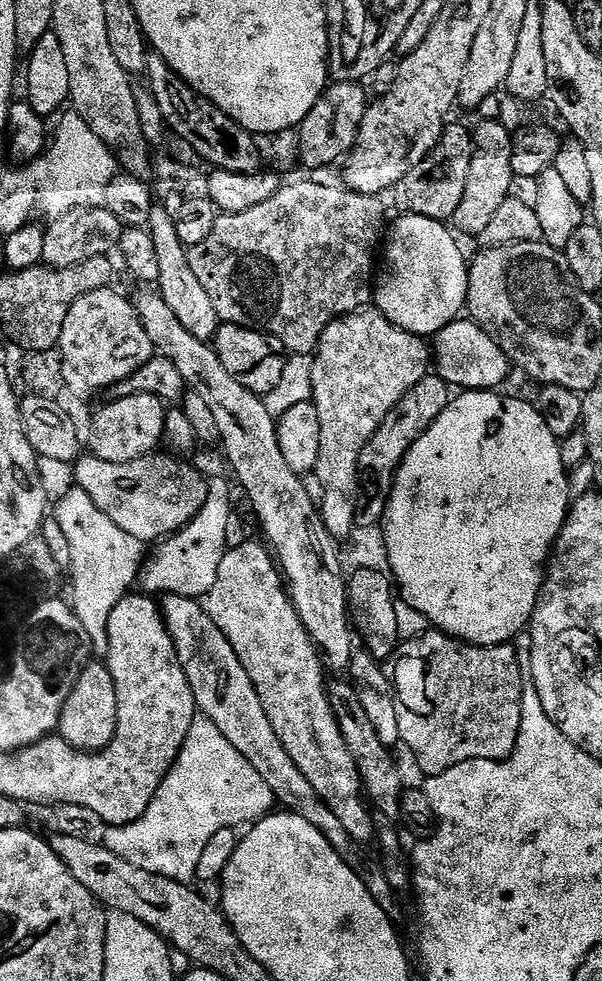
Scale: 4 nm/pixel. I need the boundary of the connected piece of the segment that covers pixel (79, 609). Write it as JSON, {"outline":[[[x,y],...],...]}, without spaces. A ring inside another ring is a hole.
{"outline":[[[72,487],[61,501],[54,504],[54,518],[70,542],[70,562],[67,567],[72,571],[71,606],[82,626],[86,626],[86,634],[90,634],[92,641],[103,641],[110,614],[114,614],[114,606],[118,606],[118,602],[122,602],[122,598],[129,595],[137,583],[140,565],[146,559],[145,541],[114,526],[114,522],[110,522],[110,518],[106,518],[106,514],[94,506],[94,498],[78,487]]]}

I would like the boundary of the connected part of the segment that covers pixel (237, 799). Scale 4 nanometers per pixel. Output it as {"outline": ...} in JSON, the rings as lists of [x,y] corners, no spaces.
{"outline":[[[200,714],[190,726],[190,734],[186,734],[186,742],[174,766],[166,774],[162,786],[158,786],[158,794],[154,794],[150,806],[146,806],[146,814],[129,824],[109,827],[104,843],[118,854],[118,858],[126,858],[126,862],[142,866],[142,870],[150,870],[150,874],[162,874],[174,882],[192,884],[196,880],[198,858],[202,858],[202,850],[206,850],[210,838],[214,838],[218,830],[239,829],[240,824],[251,826],[257,820],[263,820],[273,808],[274,797],[262,774],[258,774],[258,770],[226,742],[222,730],[218,730],[214,722]]]}

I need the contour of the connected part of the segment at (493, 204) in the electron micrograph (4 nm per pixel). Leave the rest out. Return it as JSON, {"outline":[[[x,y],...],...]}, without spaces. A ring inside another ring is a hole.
{"outline":[[[480,120],[474,128],[474,139],[476,141],[476,153],[470,162],[470,178],[466,181],[466,194],[462,194],[462,206],[458,206],[454,217],[454,228],[457,233],[465,232],[468,236],[480,236],[489,231],[494,222],[494,214],[498,214],[502,202],[506,202],[508,196],[513,195],[514,177],[512,174],[512,138],[513,133],[508,132],[504,122],[500,120]]]}

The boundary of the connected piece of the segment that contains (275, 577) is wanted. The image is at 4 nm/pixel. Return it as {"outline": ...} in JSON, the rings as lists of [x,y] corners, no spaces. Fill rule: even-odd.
{"outline":[[[248,540],[225,552],[222,566],[218,566],[218,578],[206,597],[208,613],[214,618],[214,626],[234,646],[242,666],[246,666],[246,674],[250,674],[258,698],[262,698],[266,718],[270,718],[274,734],[282,738],[286,754],[294,758],[294,766],[310,778],[310,786],[334,810],[338,822],[346,826],[346,834],[367,845],[374,836],[373,809],[362,795],[358,766],[332,709],[330,688],[327,683],[324,685],[326,668],[321,653],[298,618],[273,553],[260,544]]]}

